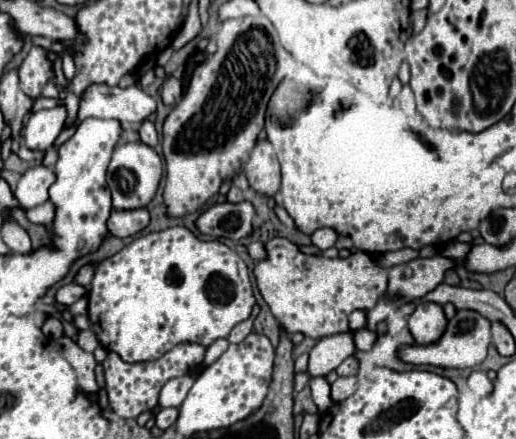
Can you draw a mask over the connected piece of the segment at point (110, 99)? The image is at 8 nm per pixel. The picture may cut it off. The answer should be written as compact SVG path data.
M93 84L85 96L81 96L79 118L75 126L89 118L115 118L119 122L143 122L157 110L155 100L141 90L141 86L109 88L107 84Z

